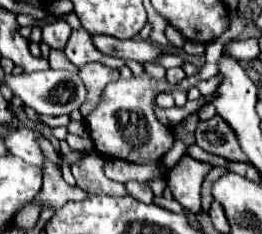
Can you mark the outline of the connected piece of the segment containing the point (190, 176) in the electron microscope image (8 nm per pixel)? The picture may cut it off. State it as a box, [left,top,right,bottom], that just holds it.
[167,156,211,214]

